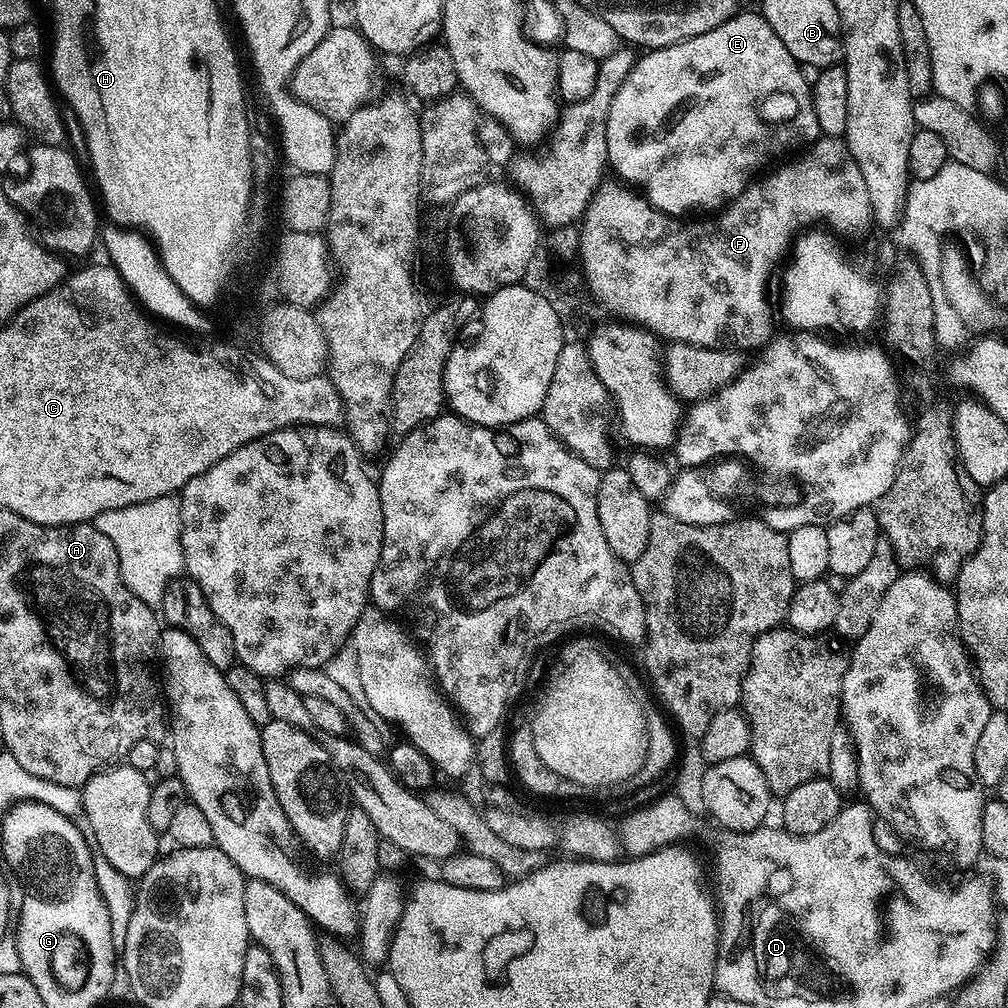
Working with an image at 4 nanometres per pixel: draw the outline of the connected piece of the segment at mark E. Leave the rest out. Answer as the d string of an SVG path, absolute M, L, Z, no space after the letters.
M759 11L743 12L733 16L731 20L722 22L722 26L714 26L714 30L706 30L706 34L698 34L694 38L671 44L665 48L645 51L641 55L644 57L641 60L639 57L633 63L626 82L622 82L622 86L618 86L618 94L614 94L614 102L610 102L610 114L606 122L606 146L608 147L608 162L611 171L618 172L621 175L619 177L629 185L638 186L643 196L667 216L684 218L689 215L687 212L712 214L723 209L725 205L743 194L744 189L761 171L759 168L763 164L771 165L773 163L771 160L775 156L780 156L783 152L798 147L799 144L801 146L810 145L820 139L822 135L818 126L818 118L814 115L810 80L802 71L802 65L792 57L790 50L786 50L782 38L778 38L778 34L774 34L770 22L766 22Z

